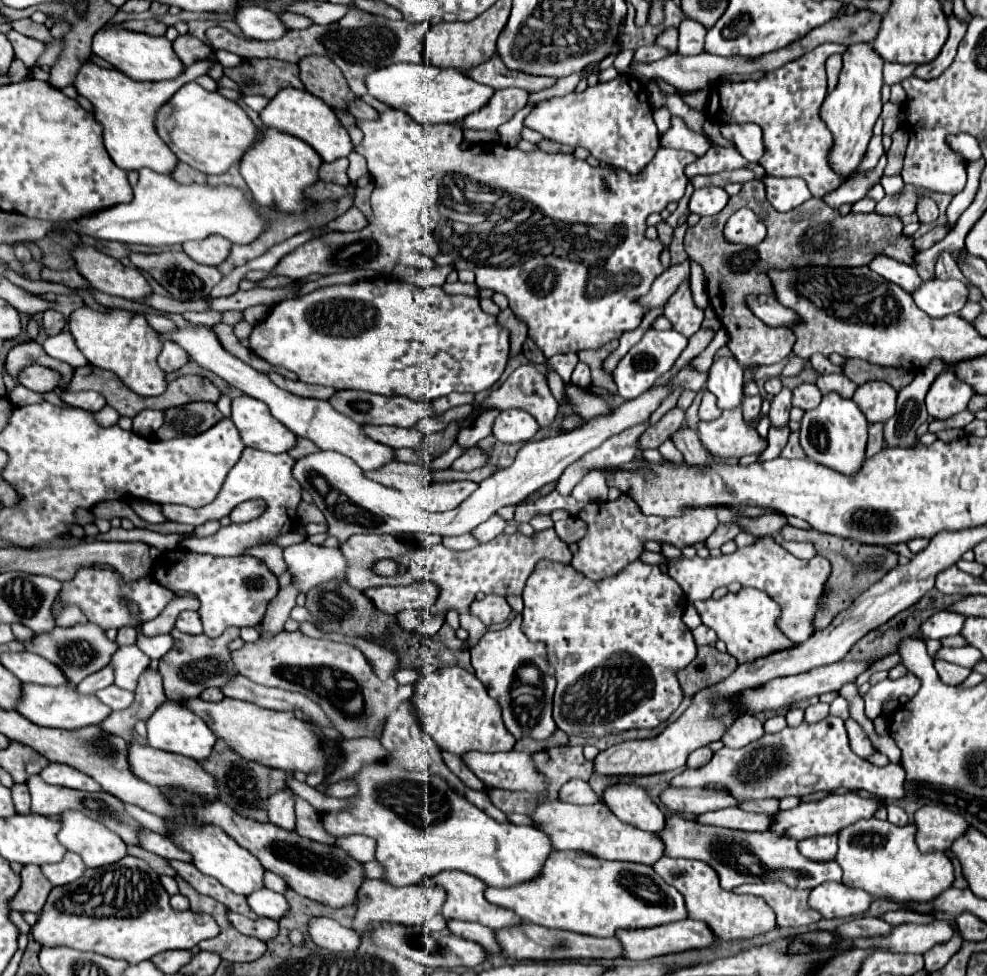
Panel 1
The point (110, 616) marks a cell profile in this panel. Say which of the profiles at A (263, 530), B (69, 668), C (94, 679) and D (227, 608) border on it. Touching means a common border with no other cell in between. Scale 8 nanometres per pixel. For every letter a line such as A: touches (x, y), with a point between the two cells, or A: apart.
A: apart
B: touches (97, 624)
C: apart
D: touches (162, 585)

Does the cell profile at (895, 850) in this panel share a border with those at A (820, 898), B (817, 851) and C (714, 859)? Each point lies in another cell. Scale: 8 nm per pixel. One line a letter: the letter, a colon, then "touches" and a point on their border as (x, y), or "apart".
A: touches (859, 887)
B: touches (838, 847)
C: touches (840, 868)

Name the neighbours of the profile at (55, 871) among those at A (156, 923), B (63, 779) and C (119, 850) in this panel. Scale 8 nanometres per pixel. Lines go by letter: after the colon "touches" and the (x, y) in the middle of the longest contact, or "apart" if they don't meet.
A: touches (72, 881)
B: apart
C: touches (80, 857)

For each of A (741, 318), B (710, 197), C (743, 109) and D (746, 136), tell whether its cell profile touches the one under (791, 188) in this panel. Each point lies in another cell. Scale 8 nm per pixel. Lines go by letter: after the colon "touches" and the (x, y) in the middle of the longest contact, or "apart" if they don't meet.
A: touches (773, 205)
B: apart
C: touches (792, 177)
D: apart

